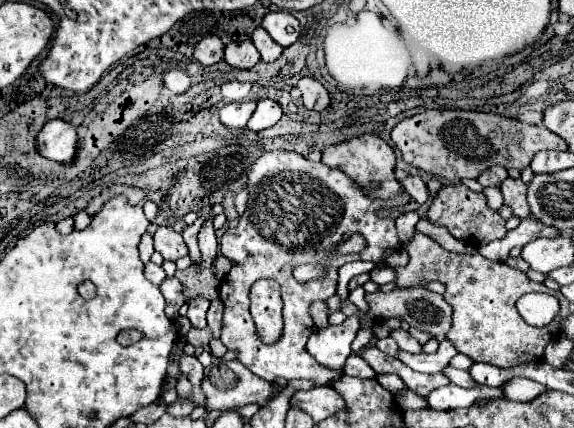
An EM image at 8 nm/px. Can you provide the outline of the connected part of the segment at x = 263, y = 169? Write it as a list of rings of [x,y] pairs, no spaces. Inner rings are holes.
[[[270,151],[262,155],[248,171],[246,187],[250,191],[248,207],[238,225],[226,229],[220,239],[220,255],[232,261],[232,269],[220,285],[220,299],[224,303],[220,339],[228,349],[238,351],[236,359],[242,361],[260,379],[312,379],[318,385],[332,385],[342,373],[334,373],[322,367],[306,351],[306,341],[315,330],[309,315],[310,303],[328,299],[336,293],[338,269],[350,259],[382,263],[398,249],[400,241],[394,221],[378,219],[376,211],[382,207],[406,205],[410,201],[410,195],[404,191],[392,201],[370,201],[340,169],[330,169],[324,163],[312,163],[292,151]],[[352,233],[364,235],[368,247],[362,253],[336,257],[330,263],[330,271],[326,273],[326,277],[320,281],[298,283],[292,279],[292,269],[296,265],[302,265],[302,259],[308,259],[308,263],[324,261],[332,247],[348,239]],[[264,235],[280,235],[280,241],[266,239]],[[260,277],[270,277],[282,287],[284,331],[280,339],[270,345],[266,345],[260,335],[256,335],[256,325],[248,311],[248,291]]]

